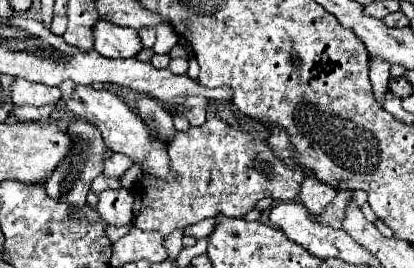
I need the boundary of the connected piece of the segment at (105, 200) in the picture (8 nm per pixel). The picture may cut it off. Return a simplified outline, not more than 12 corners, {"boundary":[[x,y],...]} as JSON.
{"boundary":[[107,189],[97,211],[109,225],[129,225],[133,193]]}

